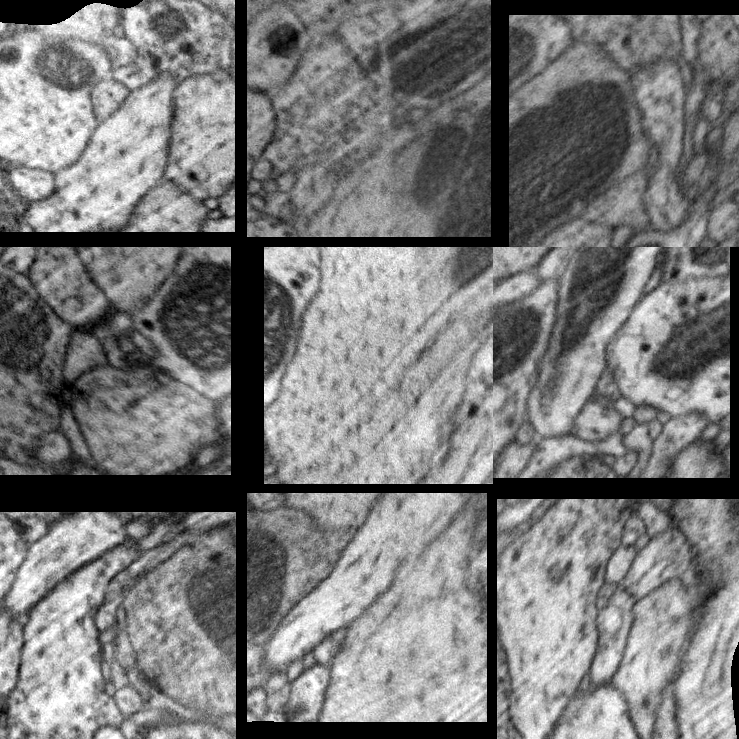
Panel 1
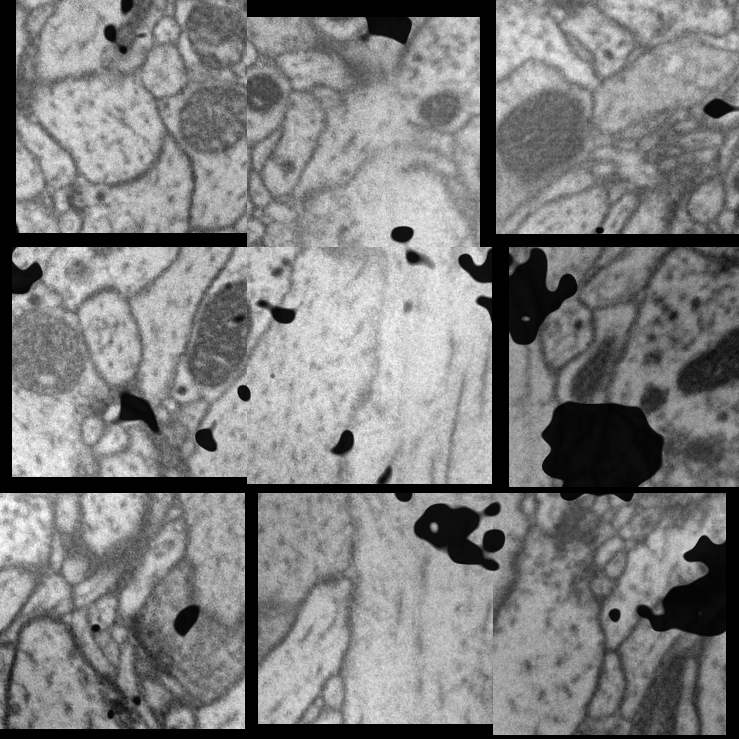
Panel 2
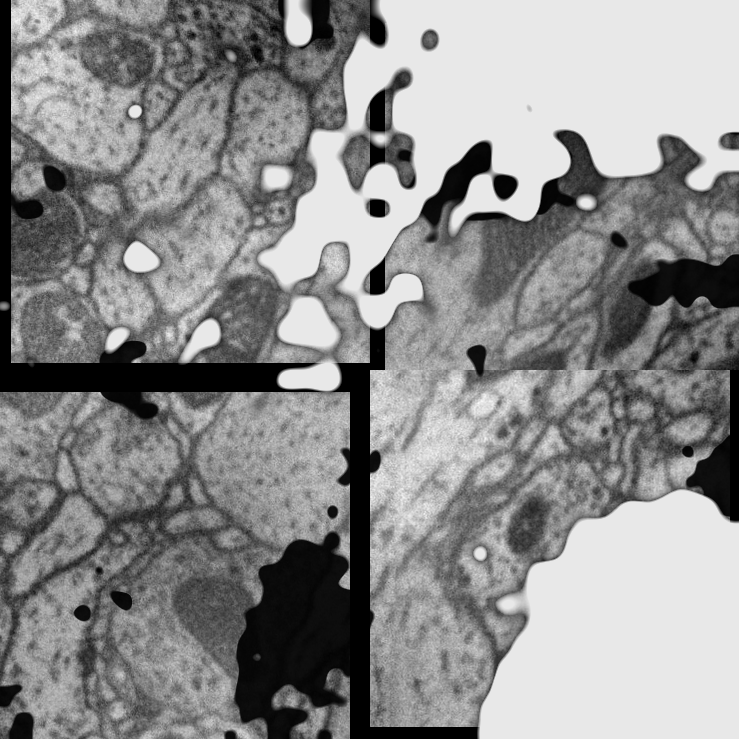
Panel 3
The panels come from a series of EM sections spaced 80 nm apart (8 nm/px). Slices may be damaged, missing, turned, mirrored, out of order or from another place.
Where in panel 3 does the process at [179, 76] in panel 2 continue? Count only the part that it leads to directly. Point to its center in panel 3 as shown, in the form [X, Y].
[158, 98]

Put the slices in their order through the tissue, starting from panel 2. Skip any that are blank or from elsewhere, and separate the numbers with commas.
2, 1, 3

